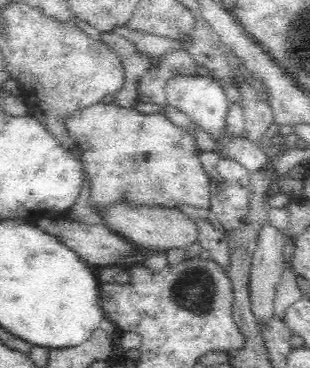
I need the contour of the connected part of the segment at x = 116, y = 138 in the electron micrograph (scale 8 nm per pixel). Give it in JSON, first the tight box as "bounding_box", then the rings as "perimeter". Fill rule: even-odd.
{"bounding_box":[61,102,213,214],"perimeter":[[[101,102],[85,110],[63,114],[61,128],[73,146],[79,144],[85,150],[83,168],[91,178],[91,198],[97,206],[111,202],[125,190],[133,190],[139,202],[157,202],[167,208],[181,202],[213,214],[211,180],[199,162],[203,150],[197,148],[197,138],[191,134],[195,130],[183,130],[171,124],[165,114],[145,116],[135,110],[117,110]]]}

